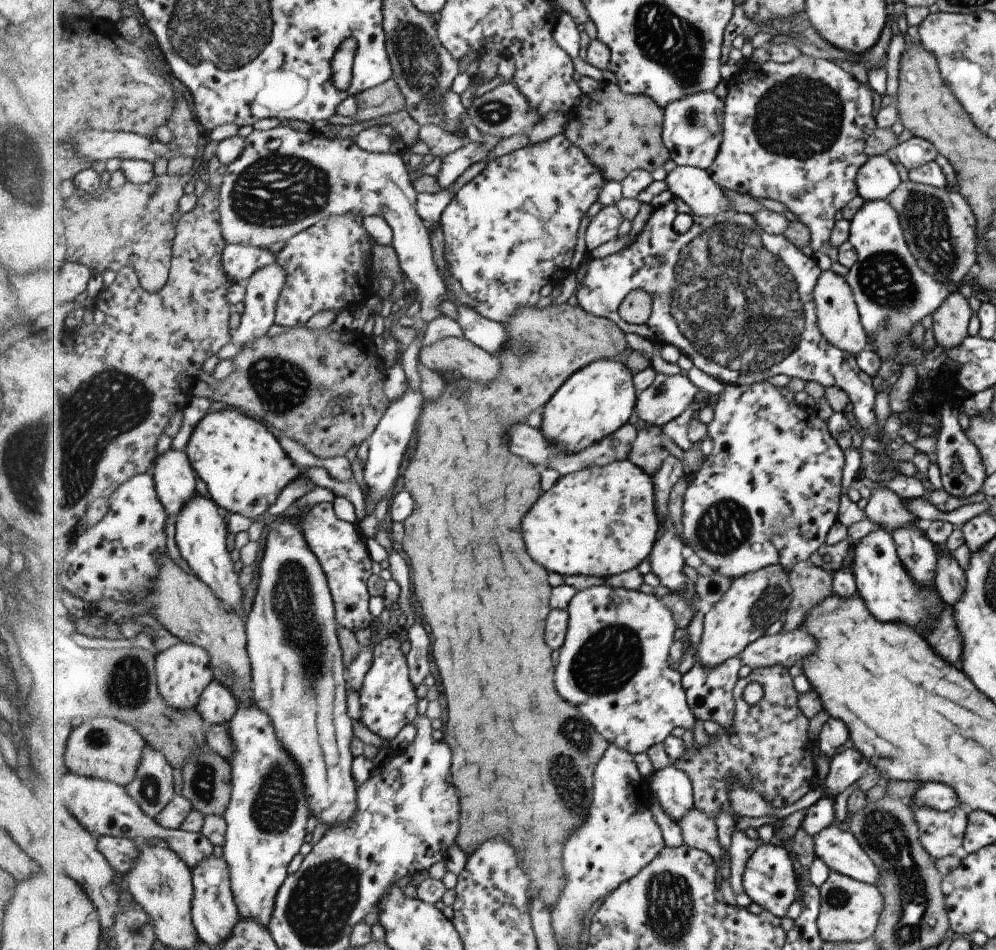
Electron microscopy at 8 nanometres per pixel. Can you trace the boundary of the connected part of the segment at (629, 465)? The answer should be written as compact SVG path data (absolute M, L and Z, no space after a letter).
M629 459L571 473L544 493L524 518L524 536L534 560L566 576L612 577L649 560L659 543L661 523L654 478Z

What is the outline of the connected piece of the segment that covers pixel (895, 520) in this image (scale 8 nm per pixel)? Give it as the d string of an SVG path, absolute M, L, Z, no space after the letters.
M877 487L871 492L868 505L863 512L865 517L876 523L878 527L882 526L888 532L892 532L913 521L918 522L902 504L902 499L898 494L892 493L887 487Z

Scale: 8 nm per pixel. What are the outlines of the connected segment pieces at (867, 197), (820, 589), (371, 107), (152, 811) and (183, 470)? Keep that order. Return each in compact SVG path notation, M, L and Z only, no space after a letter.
M886 155L872 156L857 174L858 195L866 201L886 199L901 184L895 164Z
M812 560L799 563L789 571L794 597L783 630L793 632L804 627L813 609L834 594L833 572L819 568Z
M392 78L358 96L358 121L374 120L407 109L407 99L400 84Z
M148 744L136 779L127 786L147 816L156 819L177 796L174 769L164 753Z
M170 450L163 454L152 472L168 515L178 517L199 496L199 474L186 451Z

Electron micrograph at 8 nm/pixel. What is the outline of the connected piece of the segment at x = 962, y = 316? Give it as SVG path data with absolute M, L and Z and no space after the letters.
M954 292L944 300L933 315L934 323L931 330L935 344L943 350L960 347L969 336L967 329L972 314L968 300L960 292Z

